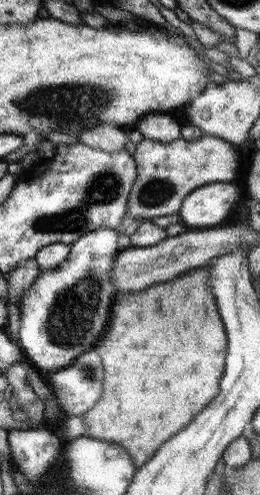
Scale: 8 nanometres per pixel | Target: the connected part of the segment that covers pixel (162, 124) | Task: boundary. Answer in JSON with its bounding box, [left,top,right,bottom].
[133,113,182,142]

